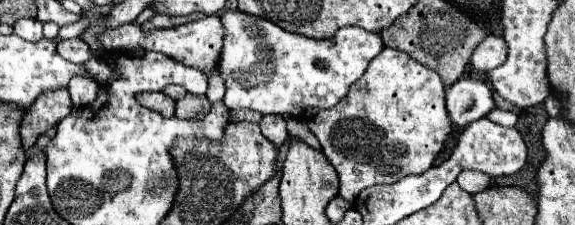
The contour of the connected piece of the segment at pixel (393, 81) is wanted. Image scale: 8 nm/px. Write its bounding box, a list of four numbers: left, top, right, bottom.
[308,47,452,203]

